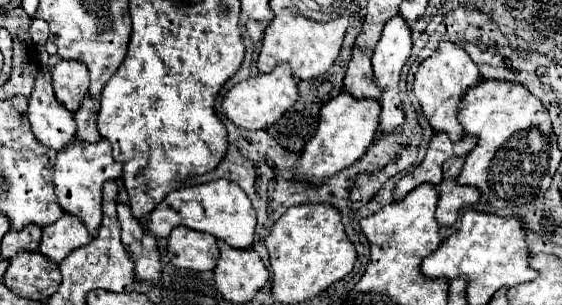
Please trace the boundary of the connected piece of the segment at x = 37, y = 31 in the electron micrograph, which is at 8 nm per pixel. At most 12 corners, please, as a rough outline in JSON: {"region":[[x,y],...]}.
{"region":[[33,19],[29,33],[37,45],[45,45],[49,25]]}

